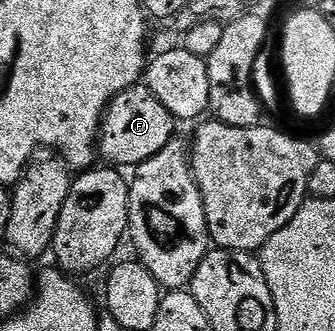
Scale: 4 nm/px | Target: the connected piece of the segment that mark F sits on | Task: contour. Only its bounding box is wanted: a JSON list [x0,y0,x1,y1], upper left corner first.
[99,85,175,169]

